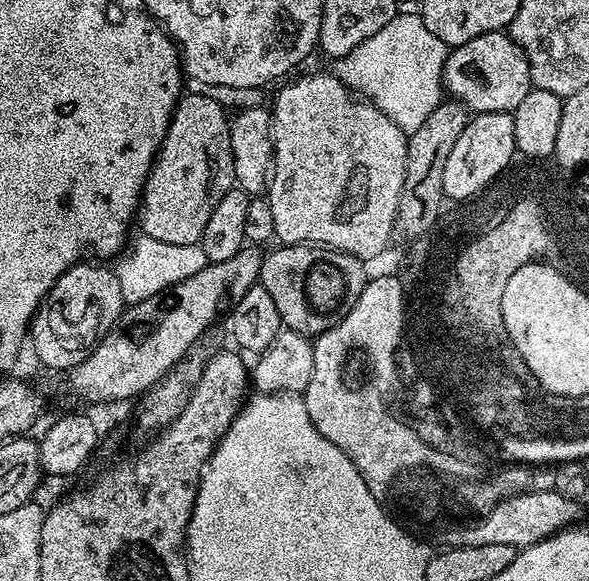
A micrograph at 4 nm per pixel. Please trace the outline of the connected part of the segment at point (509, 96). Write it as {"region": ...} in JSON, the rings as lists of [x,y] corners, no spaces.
{"region":[[[504,31],[482,33],[448,52],[448,60],[444,63],[443,90],[469,112],[511,113],[532,89],[526,53]]]}

